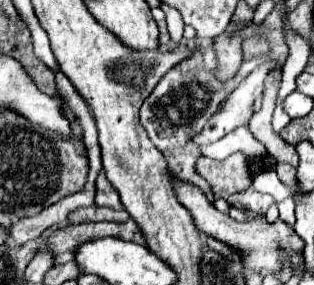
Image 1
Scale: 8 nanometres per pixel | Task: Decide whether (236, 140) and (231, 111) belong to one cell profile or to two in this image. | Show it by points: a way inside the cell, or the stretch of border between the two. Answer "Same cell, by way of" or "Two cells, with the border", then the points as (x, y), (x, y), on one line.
Two cells, with the border (200, 146), (216, 143), (217, 141), (219, 141), (219, 139), (225, 137), (227, 133), (230, 133), (231, 131), (237, 129), (237, 127), (248, 126)

